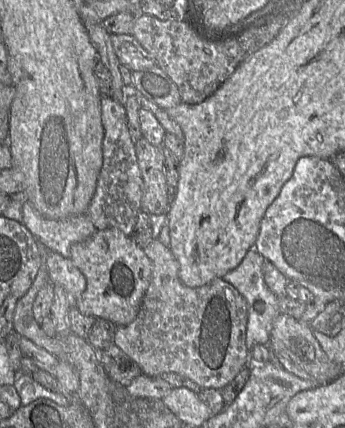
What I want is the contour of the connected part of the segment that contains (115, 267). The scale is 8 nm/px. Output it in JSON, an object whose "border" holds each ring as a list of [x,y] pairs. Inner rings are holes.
{"border":[[[117,228],[97,230],[86,240],[71,245],[70,259],[86,280],[86,288],[73,303],[74,307],[84,315],[108,320],[116,326],[128,325],[136,318],[150,282],[152,264],[142,248],[129,236],[124,235]]]}

